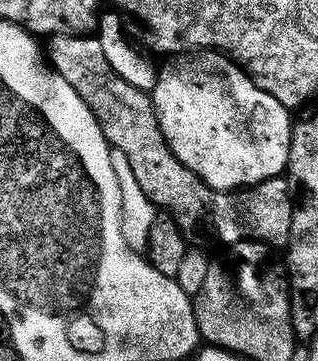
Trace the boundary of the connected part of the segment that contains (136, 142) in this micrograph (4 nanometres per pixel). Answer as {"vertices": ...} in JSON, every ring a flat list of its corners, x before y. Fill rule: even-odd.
{"vertices":[[50,36,47,64,87,102,103,130,110,148,123,150,131,171,139,181,143,194,151,198,158,209,171,213,186,241,197,244,238,244,241,240,260,240,270,246,288,245,291,234,291,214,295,207,295,188,288,179,264,180,247,188,218,192,208,188,179,158,175,158,163,138,157,121,153,97,148,92,123,82,107,62,100,39,88,36]]}

